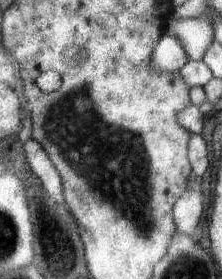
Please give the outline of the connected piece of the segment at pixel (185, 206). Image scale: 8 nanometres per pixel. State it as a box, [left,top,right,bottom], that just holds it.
[176,180,205,236]

